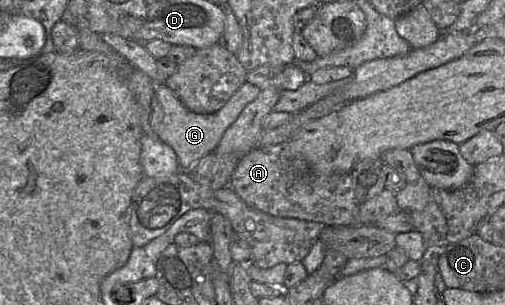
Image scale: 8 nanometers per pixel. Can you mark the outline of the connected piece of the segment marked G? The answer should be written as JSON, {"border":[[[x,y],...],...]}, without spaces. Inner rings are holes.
{"border":[[[245,82],[220,110],[211,114],[199,114],[185,107],[166,84],[159,85],[157,97],[164,113],[160,140],[173,148],[180,170],[188,171],[202,157],[214,152],[224,132],[236,121],[242,110],[257,98],[260,91],[257,86]]]}

